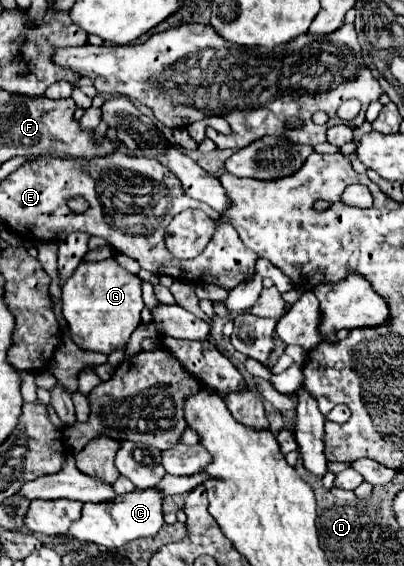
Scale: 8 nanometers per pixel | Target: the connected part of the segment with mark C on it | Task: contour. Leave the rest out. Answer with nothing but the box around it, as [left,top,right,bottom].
[60,488,164,548]

